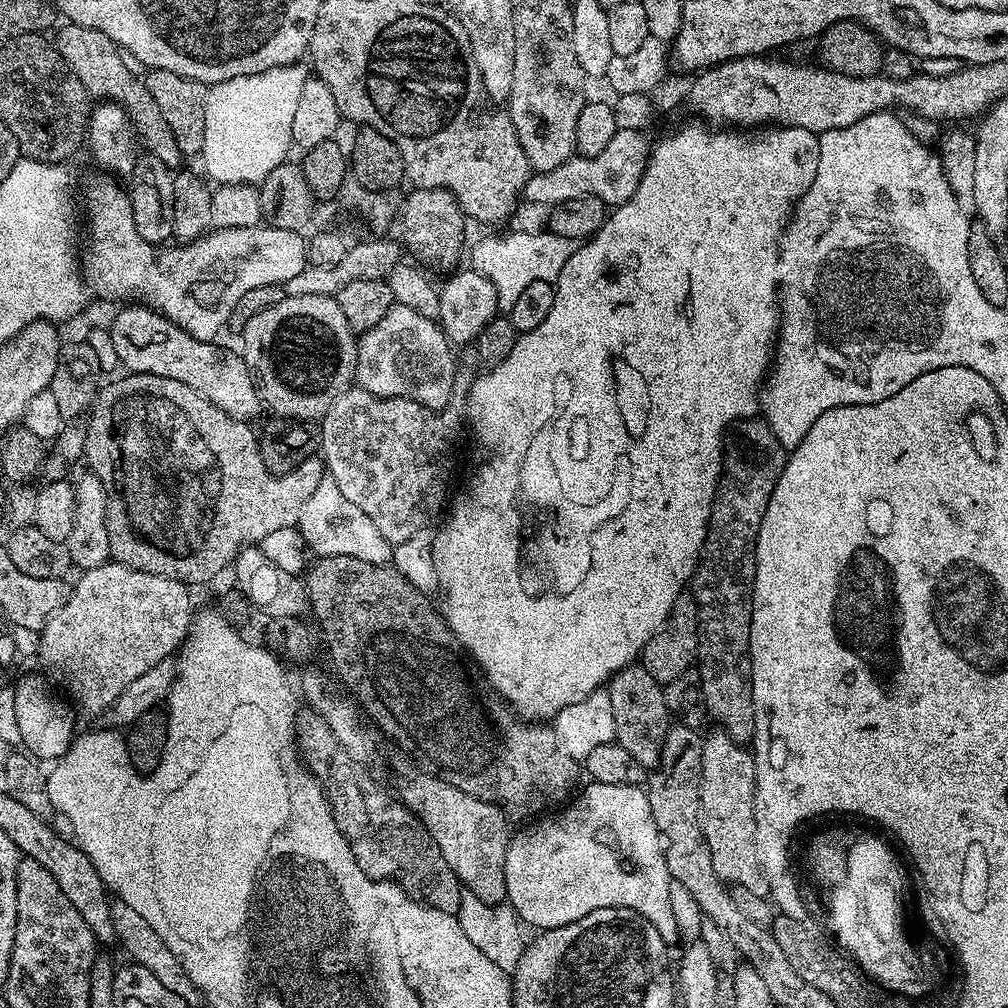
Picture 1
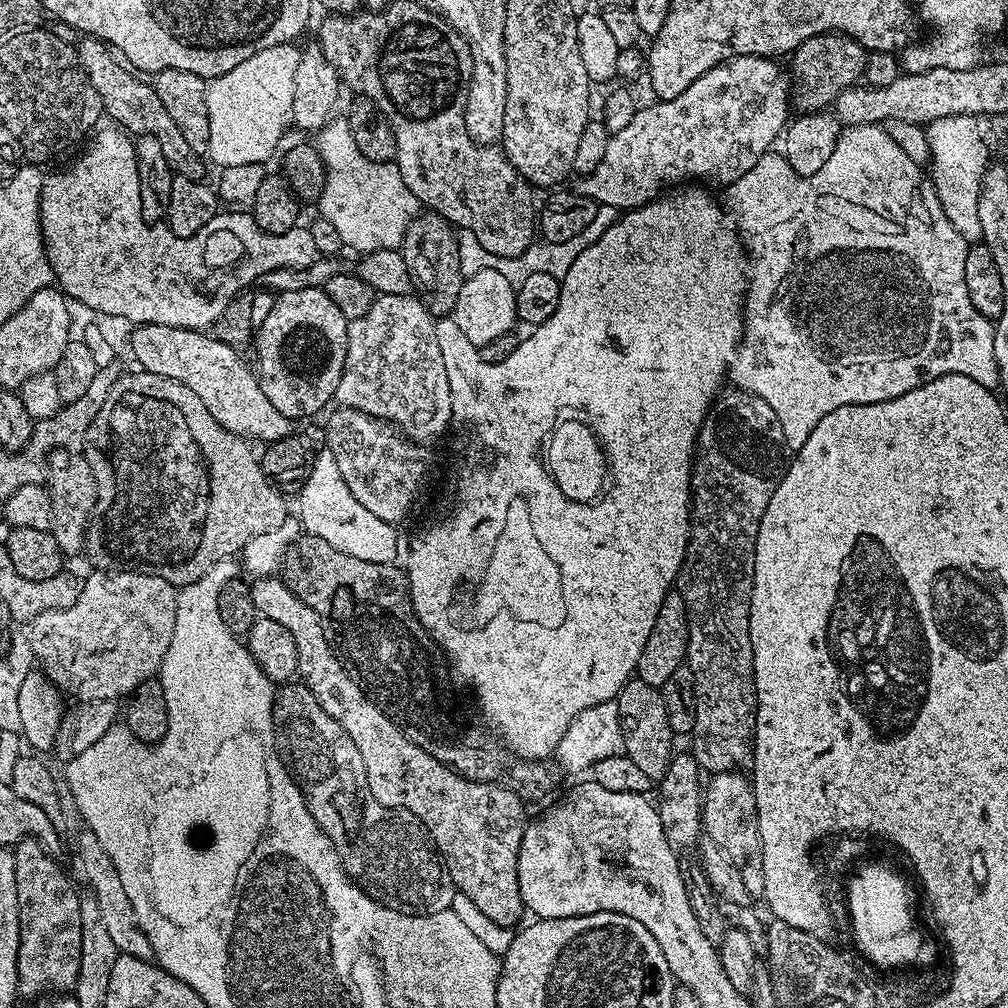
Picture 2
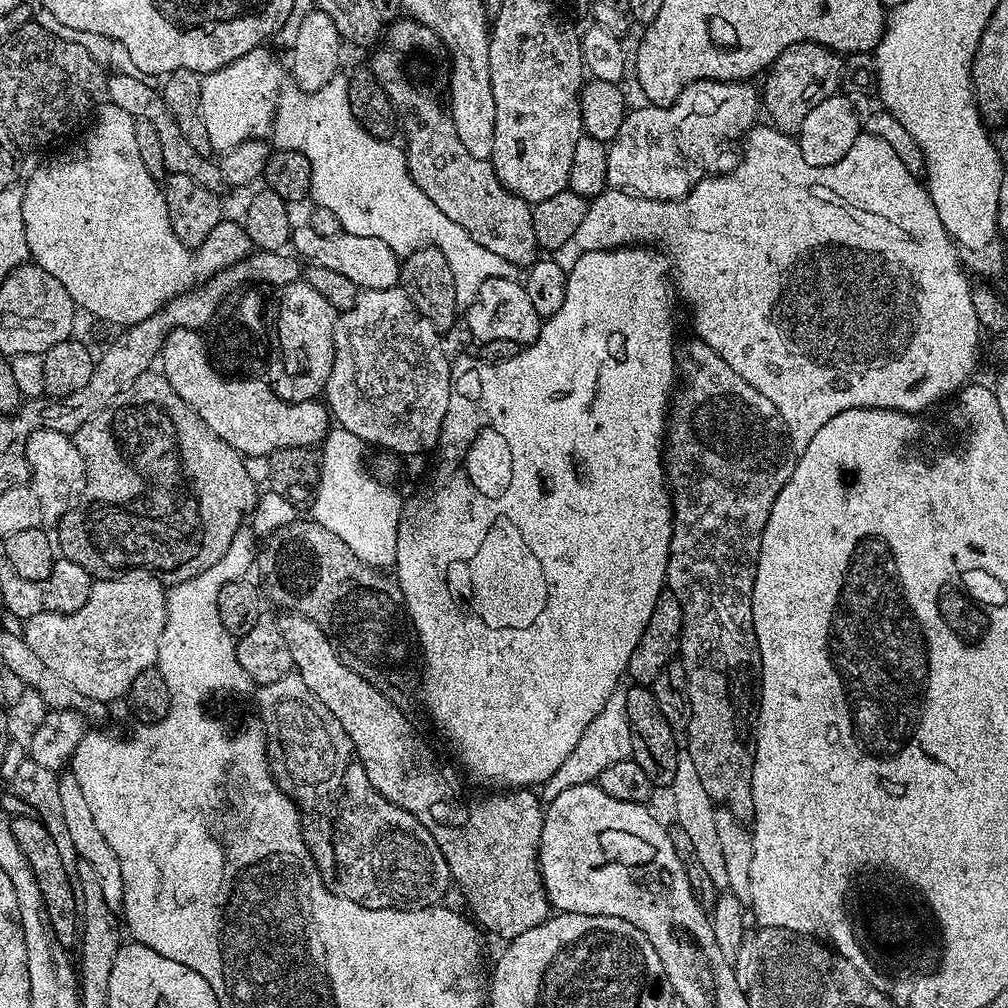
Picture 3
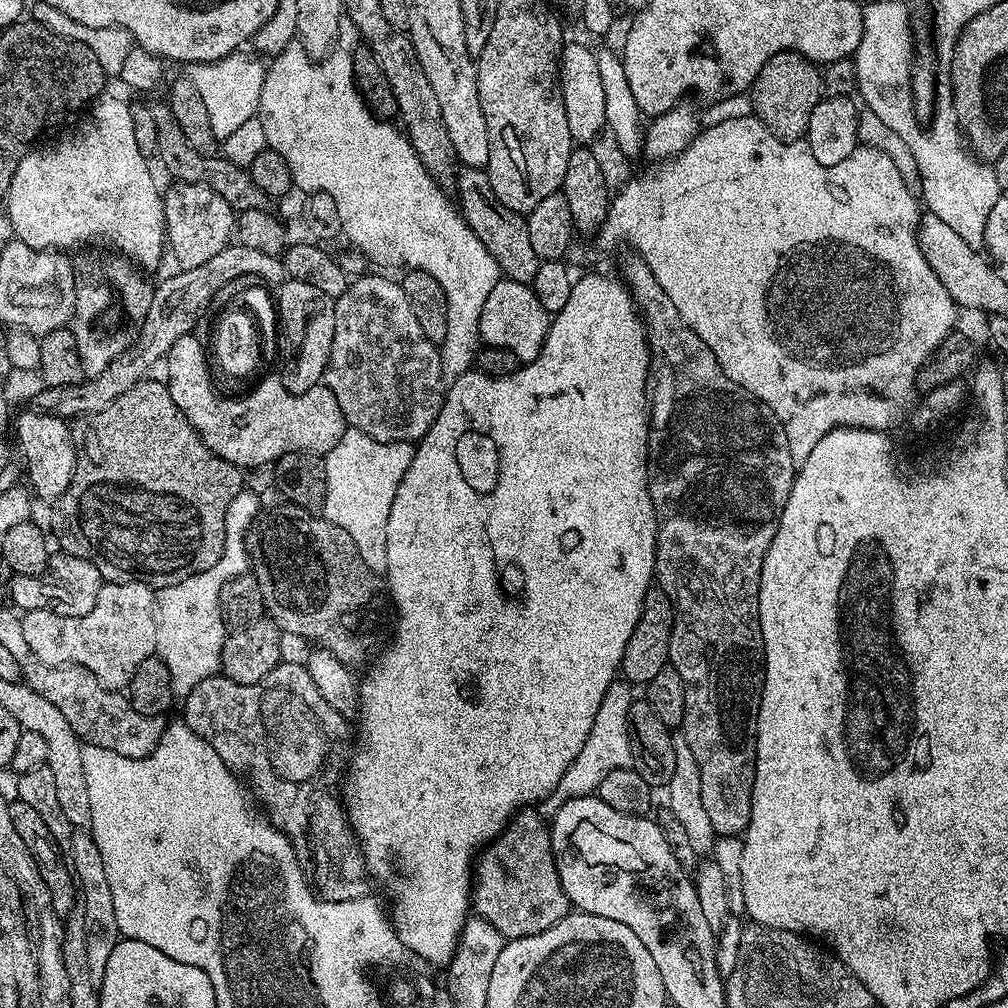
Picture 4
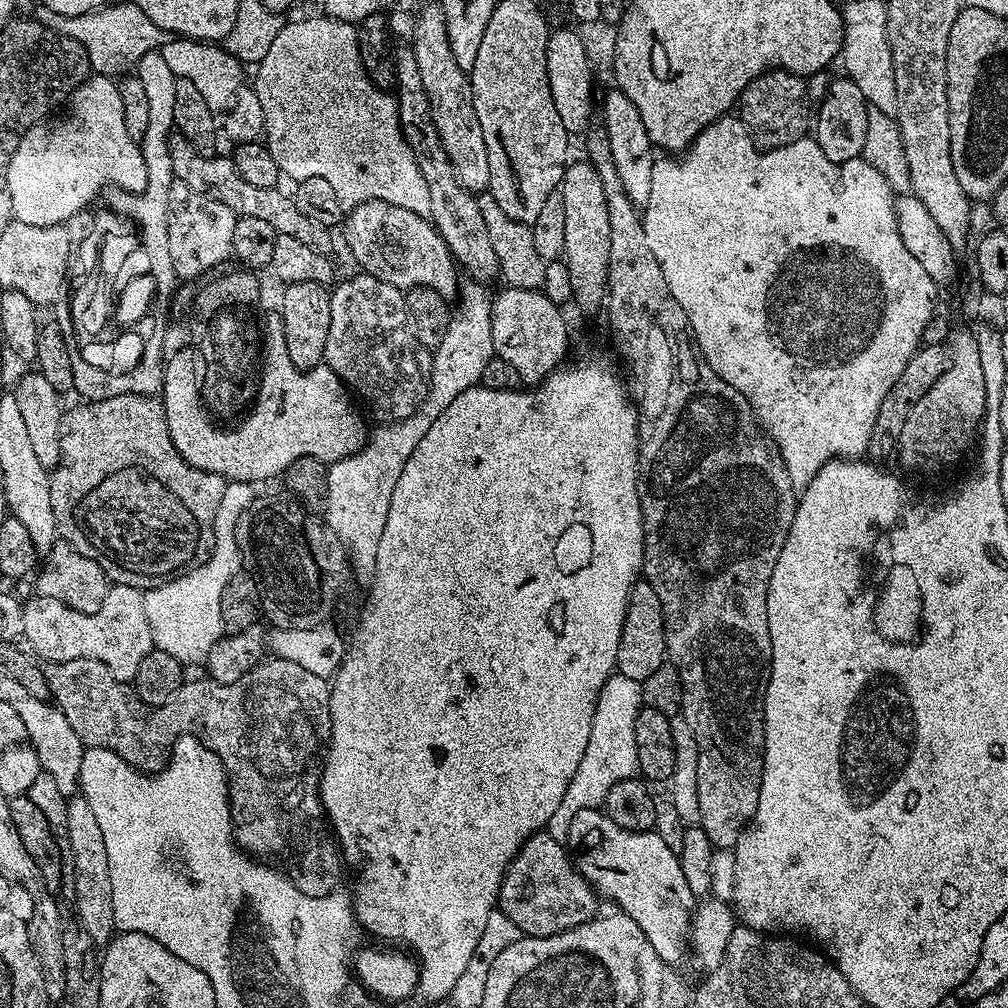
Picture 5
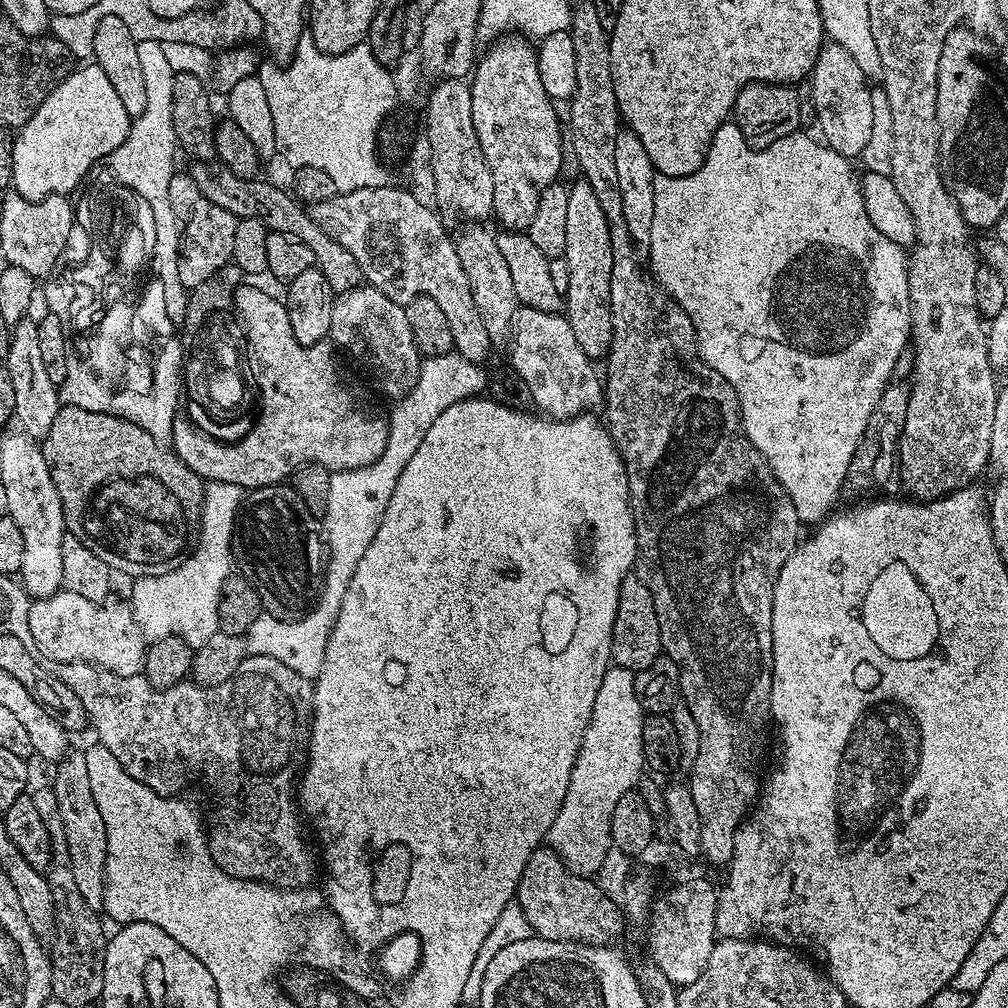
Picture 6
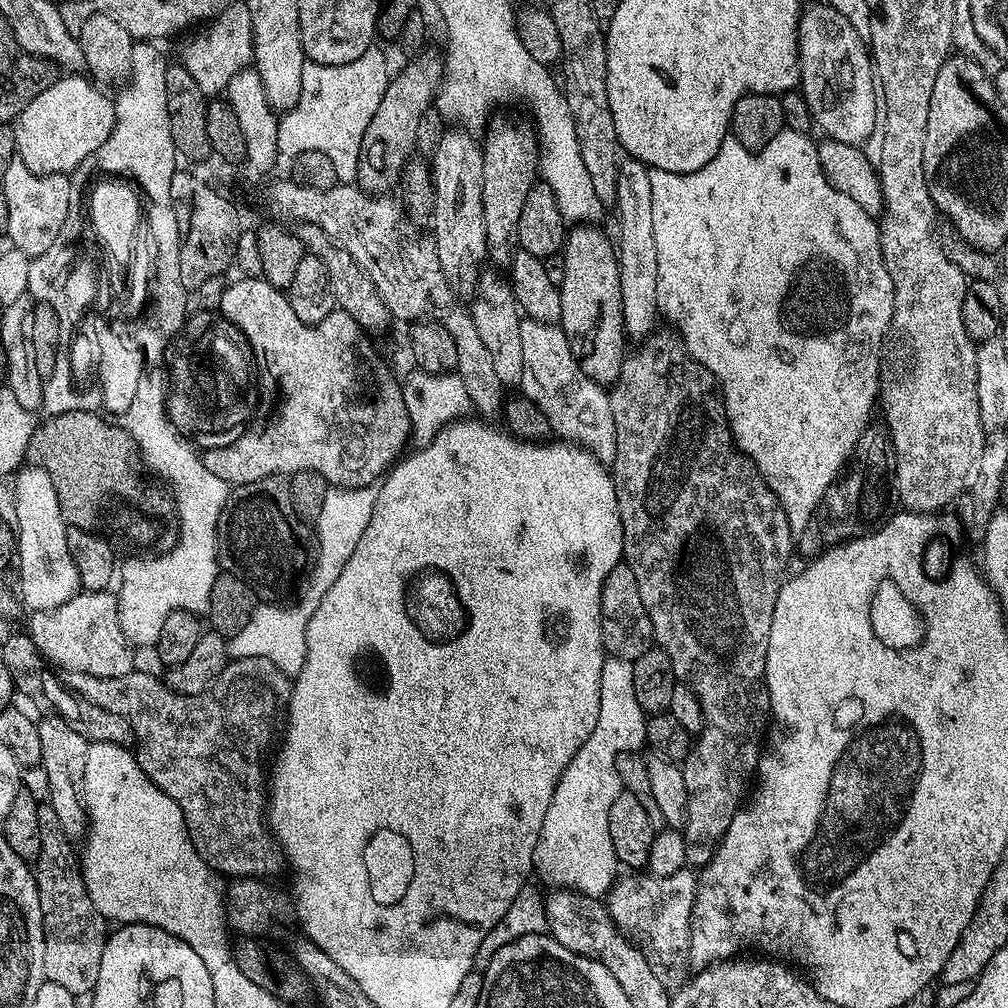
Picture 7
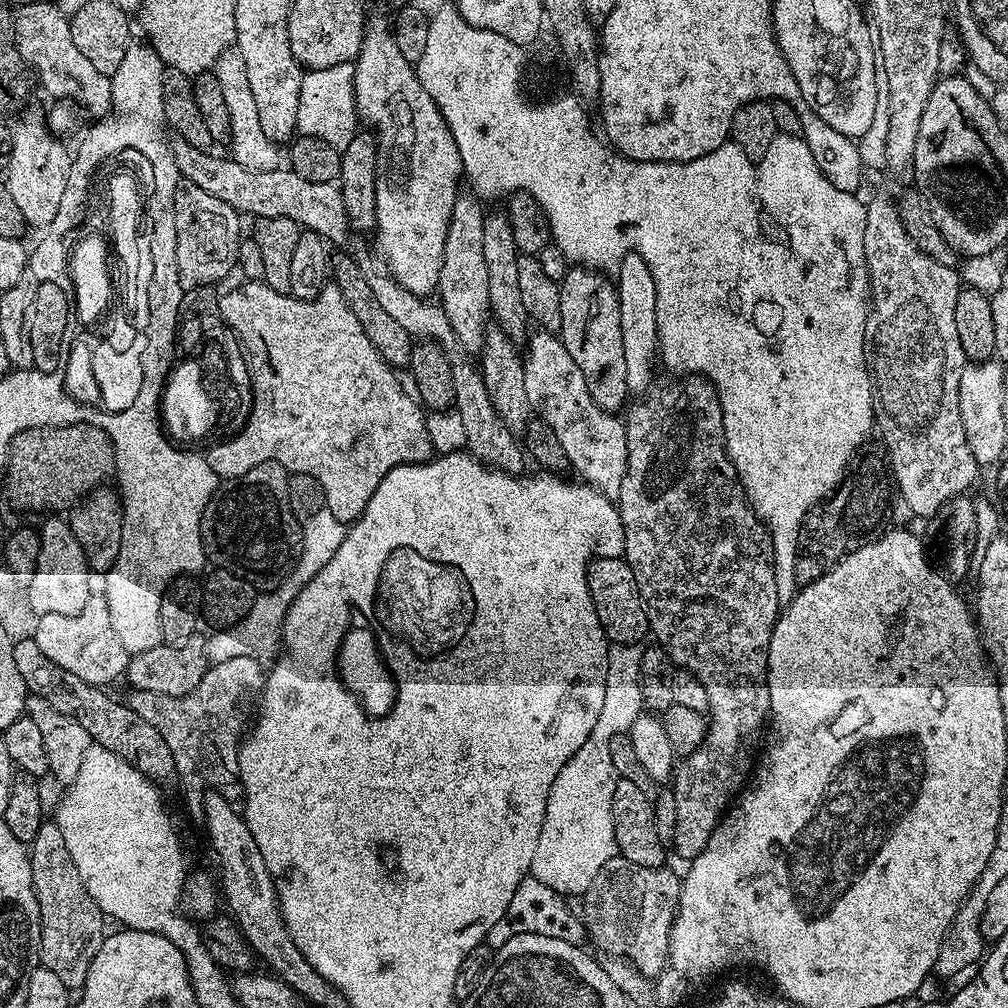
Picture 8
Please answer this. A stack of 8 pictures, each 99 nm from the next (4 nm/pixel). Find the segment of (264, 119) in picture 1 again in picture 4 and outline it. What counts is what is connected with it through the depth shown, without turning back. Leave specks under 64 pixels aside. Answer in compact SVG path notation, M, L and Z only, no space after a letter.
M244 50L231 52L229 56L221 60L215 60L209 64L189 64L186 68L186 75L190 78L190 82L194 82L198 95L206 105L206 111L210 117L210 130L214 130L214 134L218 138L234 134L234 130L238 130L238 126L242 126L242 122L253 119L260 111L262 82L266 68L263 63L260 65L254 57L247 56L246 53L247 51Z

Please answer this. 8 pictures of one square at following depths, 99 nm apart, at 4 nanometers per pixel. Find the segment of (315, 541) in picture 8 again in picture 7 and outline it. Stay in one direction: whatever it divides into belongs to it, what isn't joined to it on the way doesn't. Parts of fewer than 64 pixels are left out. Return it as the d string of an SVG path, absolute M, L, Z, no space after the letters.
M372 486L329 487L326 498L322 498L322 514L318 514L314 525L316 555L311 573L299 593L300 601L297 604L257 603L256 609L250 614L250 622L246 622L246 626L242 626L242 630L238 630L228 640L228 655L232 660L266 658L290 678L299 674L306 662L308 619L314 614L314 610L318 610L326 590L330 590L330 586L334 586L334 582L338 580L338 574L342 574L342 566L350 562L350 554L354 554L354 546L358 546L362 534L366 534L366 526L370 526L370 518L374 514L376 493L377 489Z

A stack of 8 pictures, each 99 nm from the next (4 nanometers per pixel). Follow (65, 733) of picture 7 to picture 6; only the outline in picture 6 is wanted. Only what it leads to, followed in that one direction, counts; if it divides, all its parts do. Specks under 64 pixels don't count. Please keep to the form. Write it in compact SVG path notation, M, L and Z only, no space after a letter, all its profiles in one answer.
M69 751L55 768L56 777L50 780L50 787L54 794L58 794L58 814L62 814L62 826L66 830L66 846L70 850L66 863L74 874L74 883L78 886L78 894L82 894L82 902L100 910L104 906L108 839L102 814L98 814L98 802L94 802L94 790L90 790L90 773L86 770L83 751Z

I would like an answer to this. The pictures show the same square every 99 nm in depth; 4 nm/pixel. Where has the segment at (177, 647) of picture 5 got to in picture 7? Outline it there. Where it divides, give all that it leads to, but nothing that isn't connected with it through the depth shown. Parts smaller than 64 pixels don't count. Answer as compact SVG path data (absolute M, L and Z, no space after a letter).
M203 459L196 464L196 468L192 468L192 472L164 472L160 477L161 481L172 484L170 495L174 501L174 516L178 521L178 539L161 556L136 556L125 564L123 561L118 568L118 622L128 643L137 649L147 644L148 647L155 645L160 637L162 622L166 622L170 614L207 613L210 590L218 575L216 527L230 491L226 481L220 484L223 479L218 474L210 474Z

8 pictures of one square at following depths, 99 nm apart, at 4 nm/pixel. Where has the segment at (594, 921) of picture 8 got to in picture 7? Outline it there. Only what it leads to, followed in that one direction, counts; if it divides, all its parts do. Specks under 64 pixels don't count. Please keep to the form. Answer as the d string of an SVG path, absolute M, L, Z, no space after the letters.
M685 866L677 873L670 874L669 877L658 877L651 874L628 874L628 877L617 879L612 885L607 897L606 907L612 916L617 928L636 945L644 951L644 955L652 963L654 974L658 974L658 982L670 990L684 987L686 975L684 968L676 964L681 959L685 959L688 943L692 937L692 911L696 905L696 885L698 876L691 867Z

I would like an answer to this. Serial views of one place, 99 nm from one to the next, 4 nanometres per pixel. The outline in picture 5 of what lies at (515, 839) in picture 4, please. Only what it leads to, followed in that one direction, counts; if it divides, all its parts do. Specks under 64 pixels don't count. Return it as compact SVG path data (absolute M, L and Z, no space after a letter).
M547 830L534 833L533 836L520 845L518 854L510 862L510 866L504 872L504 881L500 887L498 908L504 912L514 925L521 928L524 936L553 936L562 934L574 926L582 926L587 920L597 915L597 893L591 884L584 879L584 875L576 869L572 857L565 845L560 844L555 835Z

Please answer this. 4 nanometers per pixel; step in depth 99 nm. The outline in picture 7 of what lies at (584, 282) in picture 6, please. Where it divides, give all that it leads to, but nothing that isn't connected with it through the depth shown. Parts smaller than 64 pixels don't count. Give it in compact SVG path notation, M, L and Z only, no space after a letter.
M580 222L567 233L562 249L565 258L565 278L560 286L562 318L560 329L570 342L570 350L582 366L582 374L595 384L616 383L626 355L626 337L622 318L622 286L616 261L617 245L608 241L600 228L587 228Z

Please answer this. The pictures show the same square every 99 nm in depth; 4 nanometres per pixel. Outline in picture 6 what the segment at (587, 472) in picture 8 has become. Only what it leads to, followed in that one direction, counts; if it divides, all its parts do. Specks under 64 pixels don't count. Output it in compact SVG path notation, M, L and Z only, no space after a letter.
M517 307L516 320L512 323L511 348L510 367L525 380L533 405L545 417L573 420L575 416L601 407L604 399L601 373L596 373L597 365L588 359L582 346L578 346L578 338L574 338L574 330L570 330L567 315Z

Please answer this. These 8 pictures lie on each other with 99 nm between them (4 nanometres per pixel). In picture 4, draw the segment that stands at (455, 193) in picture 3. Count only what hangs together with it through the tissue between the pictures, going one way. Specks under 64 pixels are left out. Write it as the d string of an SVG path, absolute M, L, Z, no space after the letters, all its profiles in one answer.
M464 168L459 173L460 200L462 215L470 230L486 246L488 254L496 259L496 267L509 280L517 280L531 285L541 260L534 254L534 245L530 242L528 221L521 213L510 210L498 202L498 194L494 194L494 186L490 186L487 171L478 168Z

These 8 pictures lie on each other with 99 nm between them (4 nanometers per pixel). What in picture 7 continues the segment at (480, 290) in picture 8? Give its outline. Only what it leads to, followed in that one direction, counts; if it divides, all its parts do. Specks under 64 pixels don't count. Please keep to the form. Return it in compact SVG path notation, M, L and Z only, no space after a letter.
M471 131L448 132L436 144L432 152L430 175L434 199L430 221L430 235L436 243L438 262L442 266L442 274L450 282L456 295L461 298L471 297L485 263L488 247L486 246L486 222L482 222L482 170L484 154Z

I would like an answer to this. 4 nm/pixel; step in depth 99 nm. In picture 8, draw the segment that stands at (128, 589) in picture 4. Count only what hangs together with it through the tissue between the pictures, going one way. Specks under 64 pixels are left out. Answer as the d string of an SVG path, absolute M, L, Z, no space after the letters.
M93 594L78 610L78 614L42 614L37 618L37 630L31 638L38 642L42 654L62 666L70 674L82 678L97 686L109 686L116 679L123 677L128 670L130 654L122 646L118 634L114 634L114 625L110 622L110 606L106 606L103 595Z

